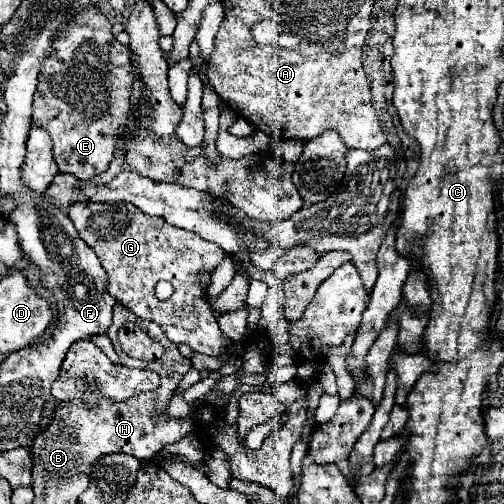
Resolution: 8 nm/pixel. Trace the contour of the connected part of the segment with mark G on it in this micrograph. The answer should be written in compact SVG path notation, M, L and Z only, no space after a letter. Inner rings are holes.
M76 202L70 204L68 216L74 222L80 238L96 252L96 256L102 262L102 268L108 272L108 292L112 298L122 302L128 310L132 310L142 320L152 320L162 326L164 334L172 342L184 342L194 352L216 356L216 358L230 358L230 346L232 340L222 334L222 330L216 324L214 312L208 308L206 302L206 290L198 286L198 272L206 270L212 272L224 258L224 252L200 236L180 230L176 226L170 226L166 220L160 220L160 216L146 216L132 204L96 204L96 202ZM158 280L168 280L174 286L174 294L168 300L158 300L154 296L154 288Z

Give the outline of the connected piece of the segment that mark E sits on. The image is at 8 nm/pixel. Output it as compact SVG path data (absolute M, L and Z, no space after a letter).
M94 4L76 14L52 44L52 56L44 60L40 84L34 92L34 124L50 132L58 170L80 180L102 174L114 152L114 136L124 126L130 112L134 84L128 48L110 32L112 24Z

